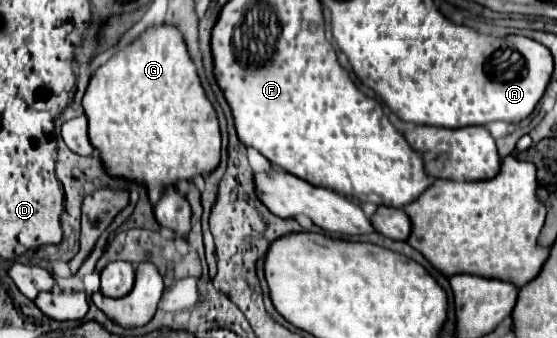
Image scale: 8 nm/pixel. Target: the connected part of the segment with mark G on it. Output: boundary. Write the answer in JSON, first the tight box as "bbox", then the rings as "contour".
{"bbox":[82,25,220,191],"contour":[[[172,25],[144,31],[100,65],[90,79],[82,105],[88,117],[90,143],[98,149],[100,161],[110,177],[122,177],[144,187],[156,185],[164,191],[176,187],[182,179],[194,181],[196,175],[212,173],[220,165],[220,129],[216,111],[200,85],[180,31]]]}

